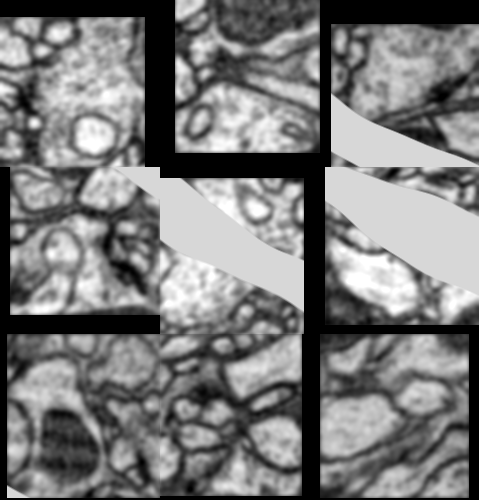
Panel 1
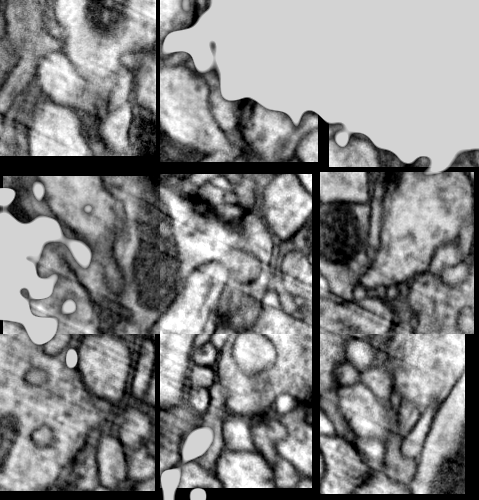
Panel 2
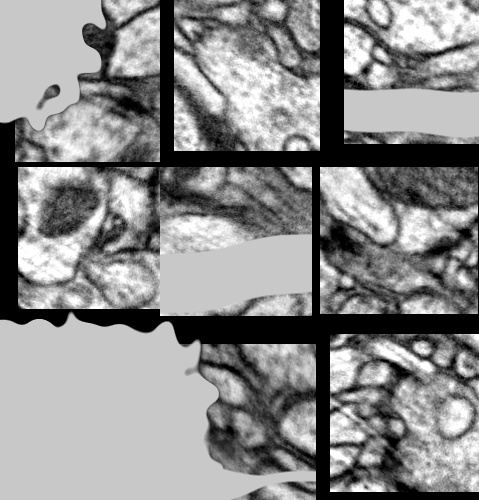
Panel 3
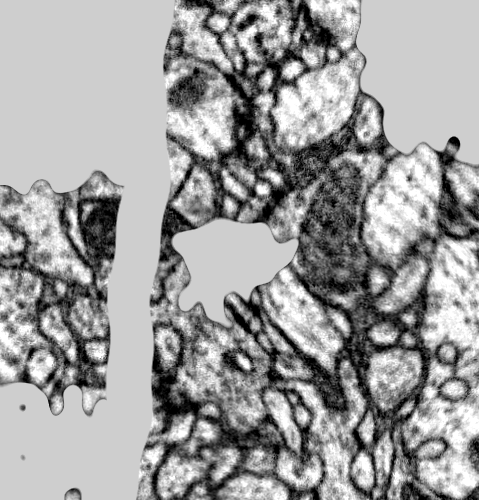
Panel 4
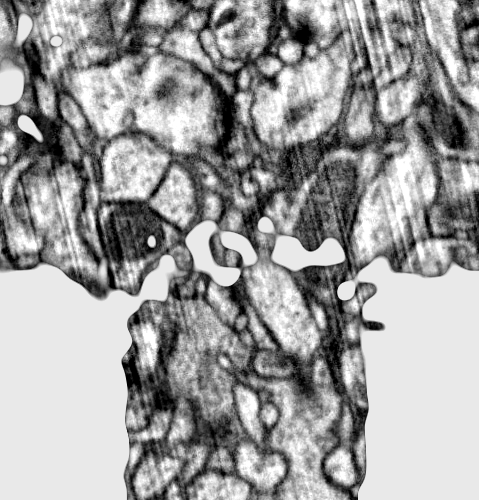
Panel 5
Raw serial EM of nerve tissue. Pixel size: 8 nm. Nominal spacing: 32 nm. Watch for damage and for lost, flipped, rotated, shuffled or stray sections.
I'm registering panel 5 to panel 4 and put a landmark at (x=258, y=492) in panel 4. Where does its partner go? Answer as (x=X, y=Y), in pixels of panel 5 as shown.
(x=222, y=488)

